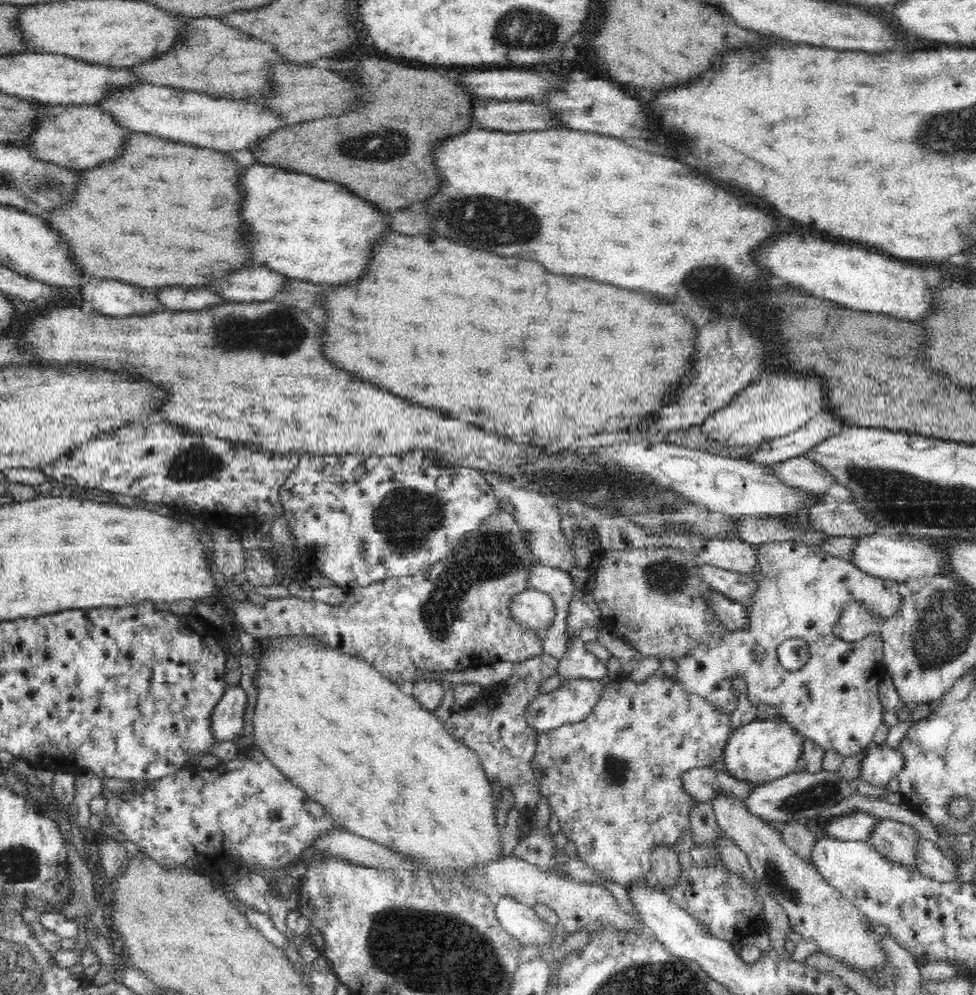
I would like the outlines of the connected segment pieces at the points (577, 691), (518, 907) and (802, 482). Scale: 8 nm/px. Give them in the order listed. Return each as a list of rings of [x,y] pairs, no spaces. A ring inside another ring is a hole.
[[[568,679],[560,688],[542,693],[538,698],[532,700],[527,709],[528,723],[541,733],[546,733],[561,728],[564,724],[575,724],[586,720],[588,713],[594,709],[602,689],[600,680]]]
[[[506,897],[495,901],[496,915],[504,929],[522,944],[528,946],[554,946],[556,924],[542,919],[533,906]]]
[[[806,455],[775,462],[772,464],[772,469],[780,479],[792,487],[813,493],[824,494],[836,484],[836,477],[828,471],[828,467]]]

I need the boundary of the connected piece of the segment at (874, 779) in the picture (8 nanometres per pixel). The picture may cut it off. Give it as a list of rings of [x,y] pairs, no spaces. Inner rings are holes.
[[[886,744],[868,746],[867,758],[862,762],[863,770],[860,779],[864,779],[873,786],[887,786],[892,778],[897,778],[900,772],[904,771],[904,766],[906,766],[906,758],[899,748],[898,750],[897,748],[889,748]]]

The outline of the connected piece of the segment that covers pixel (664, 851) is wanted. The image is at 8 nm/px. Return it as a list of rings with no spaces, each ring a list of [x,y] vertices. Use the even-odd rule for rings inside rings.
[[[658,844],[650,854],[650,875],[662,885],[673,885],[680,876],[680,862],[673,846]]]

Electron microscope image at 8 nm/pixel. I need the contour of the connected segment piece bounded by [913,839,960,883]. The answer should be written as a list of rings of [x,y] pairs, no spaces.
[[[923,839],[922,841],[919,847],[921,848],[921,852],[917,855],[919,858],[913,868],[943,883],[958,880],[960,866],[956,862],[953,862],[930,839]]]

